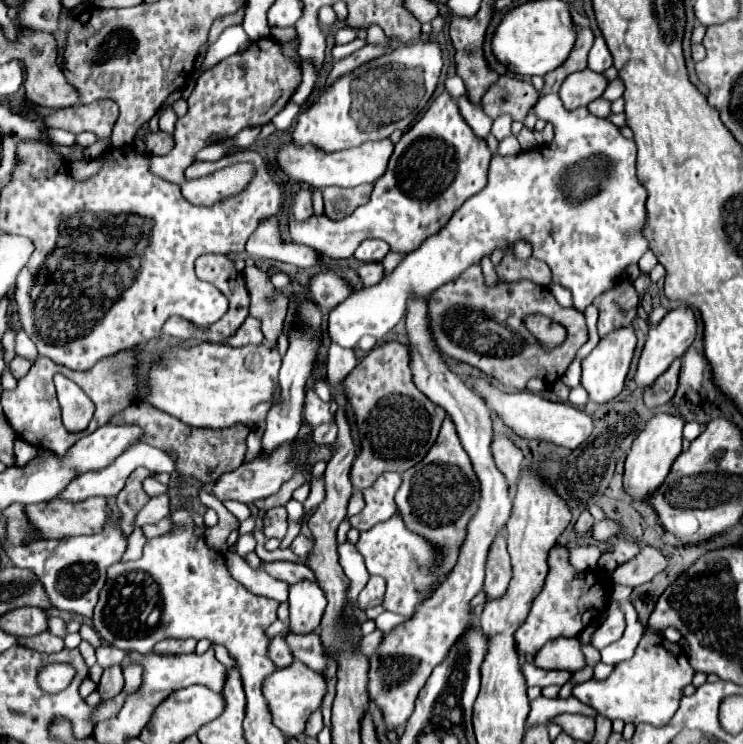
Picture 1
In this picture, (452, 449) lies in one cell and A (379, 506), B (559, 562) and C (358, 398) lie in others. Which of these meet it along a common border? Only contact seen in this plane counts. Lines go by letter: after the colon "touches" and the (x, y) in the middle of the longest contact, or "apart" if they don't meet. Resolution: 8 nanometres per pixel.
A: touches (395, 494)
B: apart
C: touches (429, 448)

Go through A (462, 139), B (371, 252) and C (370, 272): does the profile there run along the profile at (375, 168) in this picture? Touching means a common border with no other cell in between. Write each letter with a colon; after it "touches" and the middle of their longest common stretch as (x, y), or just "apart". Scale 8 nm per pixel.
A: touches (386, 167)
B: apart
C: apart

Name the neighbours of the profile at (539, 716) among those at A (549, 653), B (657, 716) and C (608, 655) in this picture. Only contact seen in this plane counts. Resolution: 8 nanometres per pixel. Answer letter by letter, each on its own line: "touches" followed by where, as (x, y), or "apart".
A: apart
B: touches (584, 703)
C: apart

